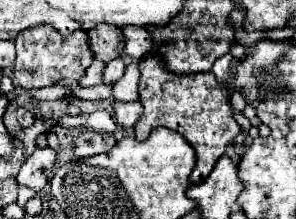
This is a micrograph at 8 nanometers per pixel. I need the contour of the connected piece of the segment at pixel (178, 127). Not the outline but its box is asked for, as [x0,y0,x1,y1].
[133,53,241,183]

